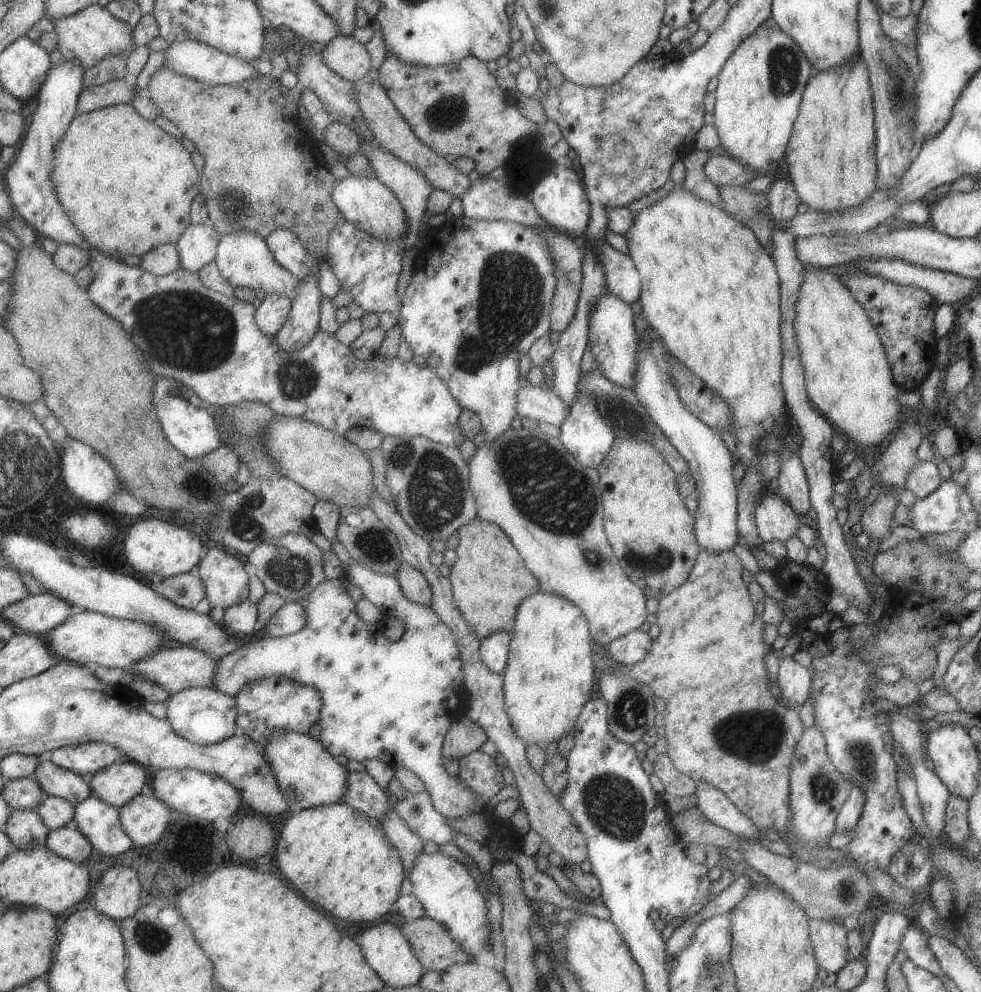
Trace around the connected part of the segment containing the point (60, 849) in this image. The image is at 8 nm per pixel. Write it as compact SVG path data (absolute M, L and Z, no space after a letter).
M63 826L59 830L51 830L45 846L49 850L53 850L57 856L67 858L77 864L81 864L85 858L89 858L91 850L93 850L87 836L81 830L77 830L75 826Z

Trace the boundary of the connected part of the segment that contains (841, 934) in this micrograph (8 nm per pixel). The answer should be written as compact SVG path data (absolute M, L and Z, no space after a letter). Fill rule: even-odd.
M809 920L809 940L813 944L815 962L827 974L837 974L849 962L847 934L849 930L833 920Z

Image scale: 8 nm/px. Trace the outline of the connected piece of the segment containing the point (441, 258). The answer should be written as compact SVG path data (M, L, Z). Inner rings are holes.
M459 218L459 226L457 226L457 232L459 232L459 250L457 246L451 246L453 244L453 238L449 238L449 230L441 232L443 226L437 226L437 228L429 228L425 232L425 238L421 240L421 248L419 248L419 254L415 258L415 272L411 276L411 282L409 286L405 288L403 292L403 298L401 298L401 310L397 314L397 324L403 328L403 340L411 346L413 354L415 356L421 356L425 360L425 364L429 368L433 368L439 378L443 382L447 382L453 398L461 404L463 410L473 410L477 416L479 416L479 422L483 426L483 432L485 432L485 442L501 436L505 430L511 428L511 422L513 418L517 416L515 412L515 396L517 392L521 390L521 384L517 382L519 380L519 372L517 372L517 362L523 354L529 352L531 344L535 340L539 340L543 334L551 332L551 302L553 302L553 296L555 296L555 286L557 286L557 278L555 278L555 260L551 258L551 248L547 248L547 242L541 238L541 232L533 230L533 228L527 228L527 226L519 226L519 224L513 224L513 222L505 222L505 220L497 220L497 222L483 222L483 220L469 220L469 218Z

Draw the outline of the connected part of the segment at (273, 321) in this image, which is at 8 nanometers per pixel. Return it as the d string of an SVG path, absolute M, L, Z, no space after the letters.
M267 294L255 308L257 328L267 336L275 336L285 324L289 310L291 310L291 298L287 298L285 294Z

